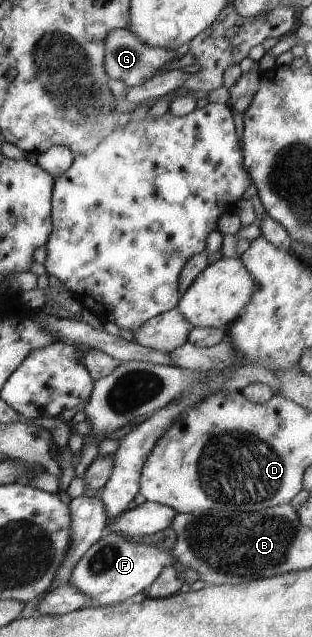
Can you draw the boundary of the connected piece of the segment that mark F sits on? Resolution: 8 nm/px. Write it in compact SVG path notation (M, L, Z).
M105 527L102 537L90 545L74 564L68 584L81 591L92 606L111 606L127 601L131 595L143 591L158 577L158 572L165 565L175 563L174 559L171 551L130 542L129 538L119 534L110 534Z

